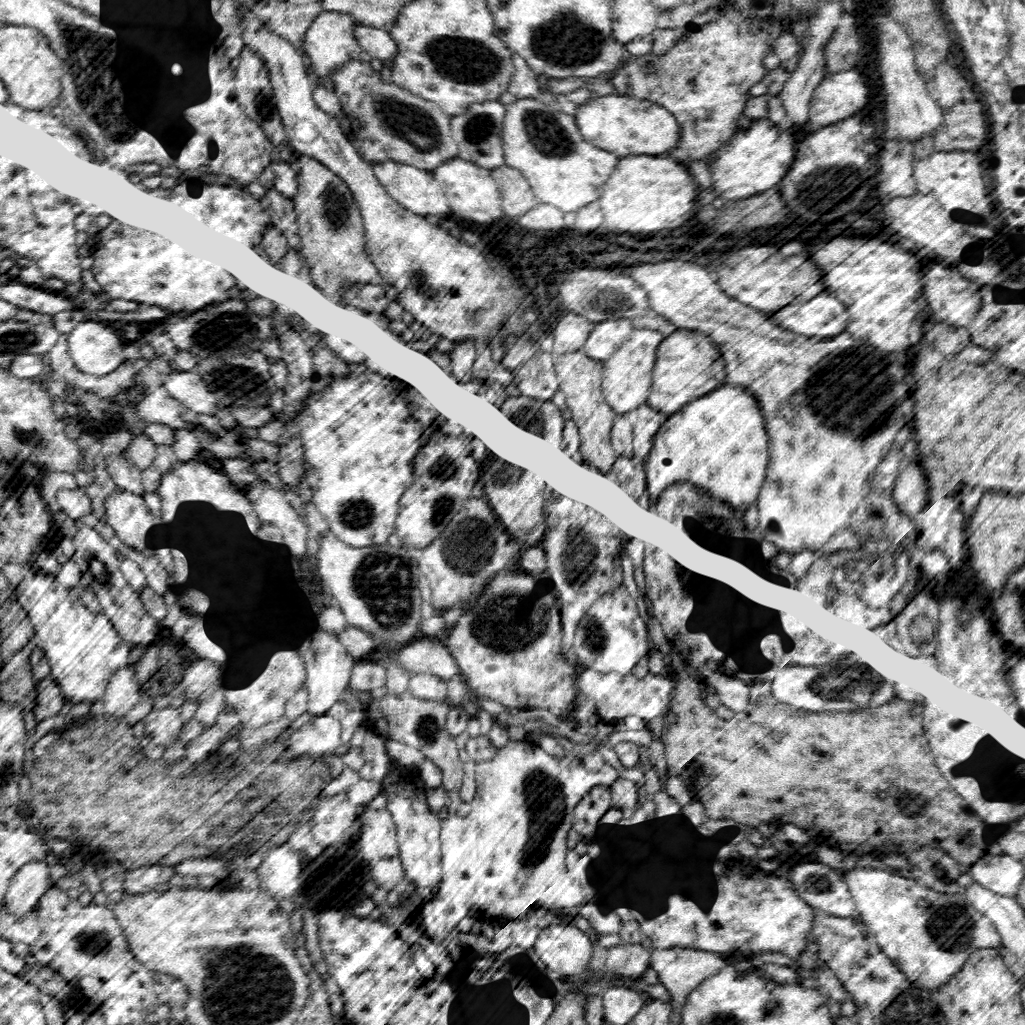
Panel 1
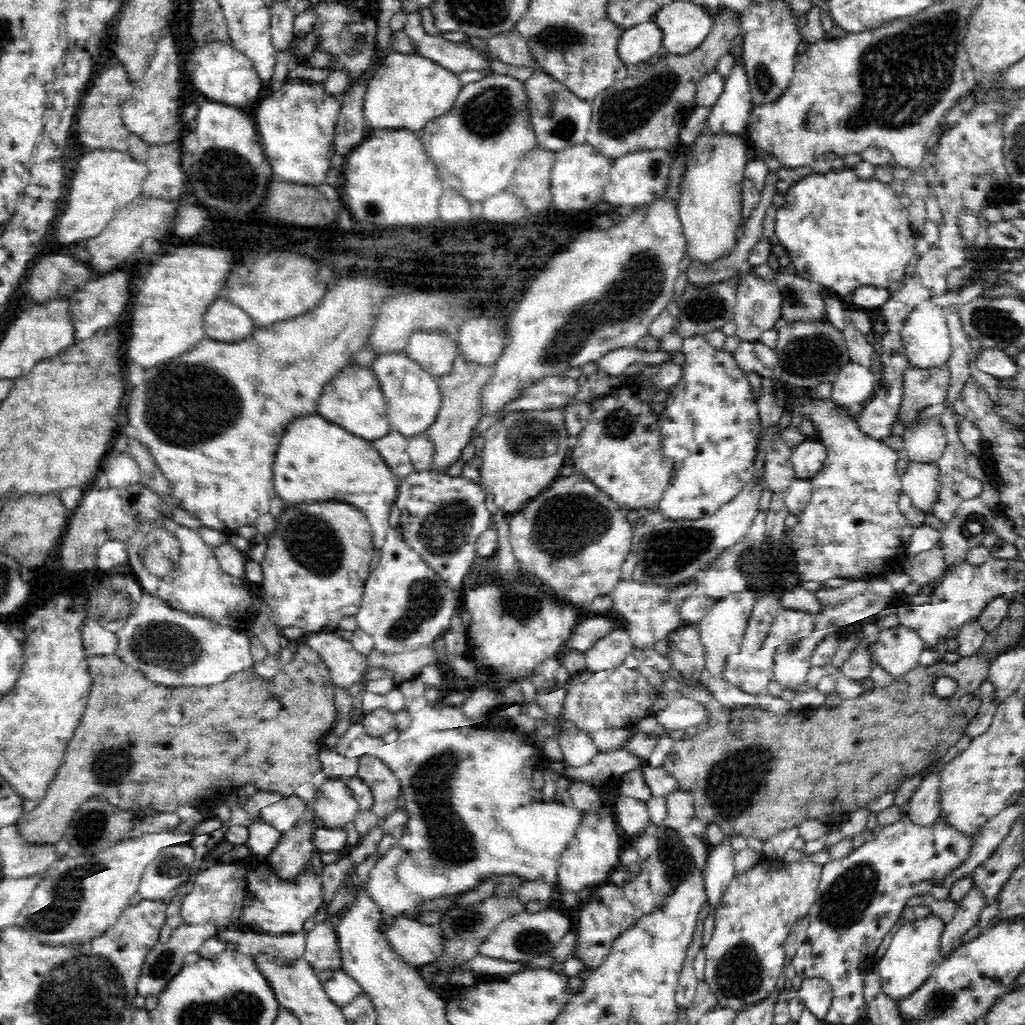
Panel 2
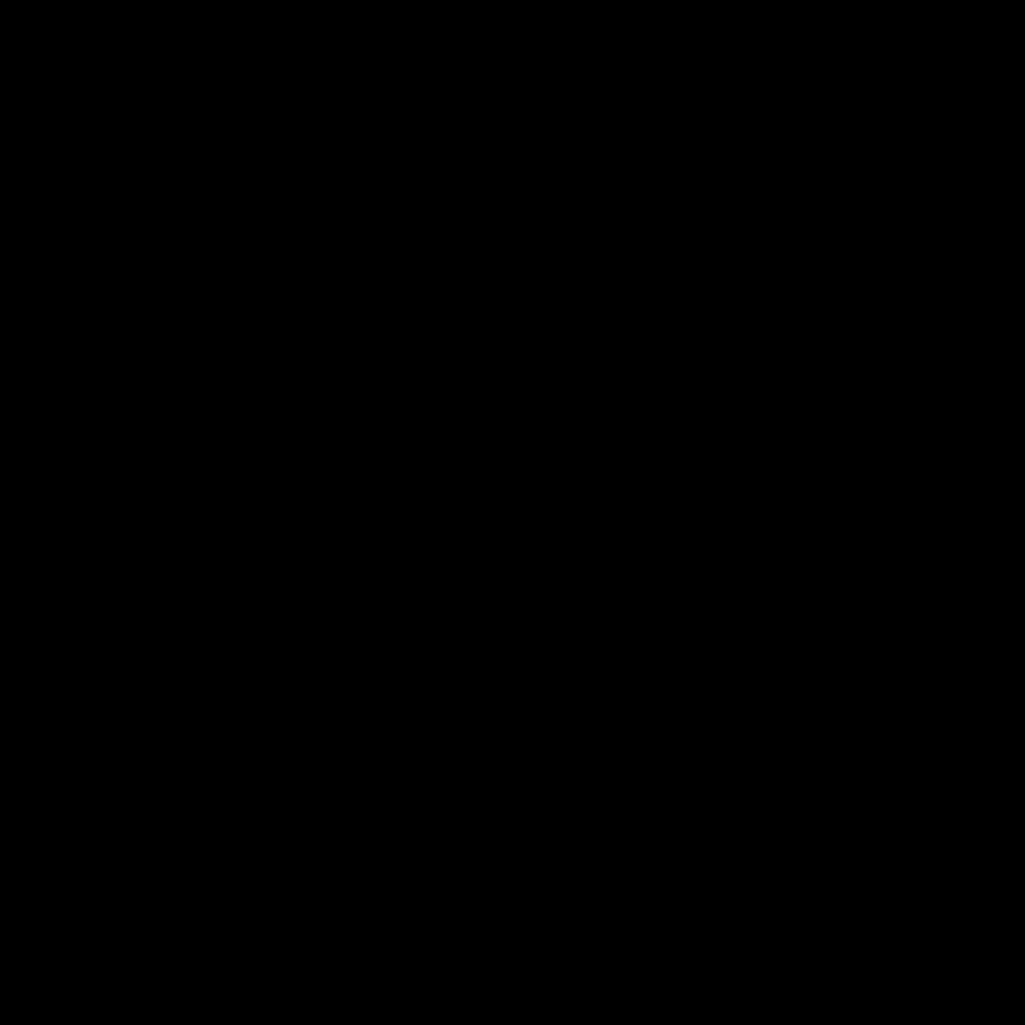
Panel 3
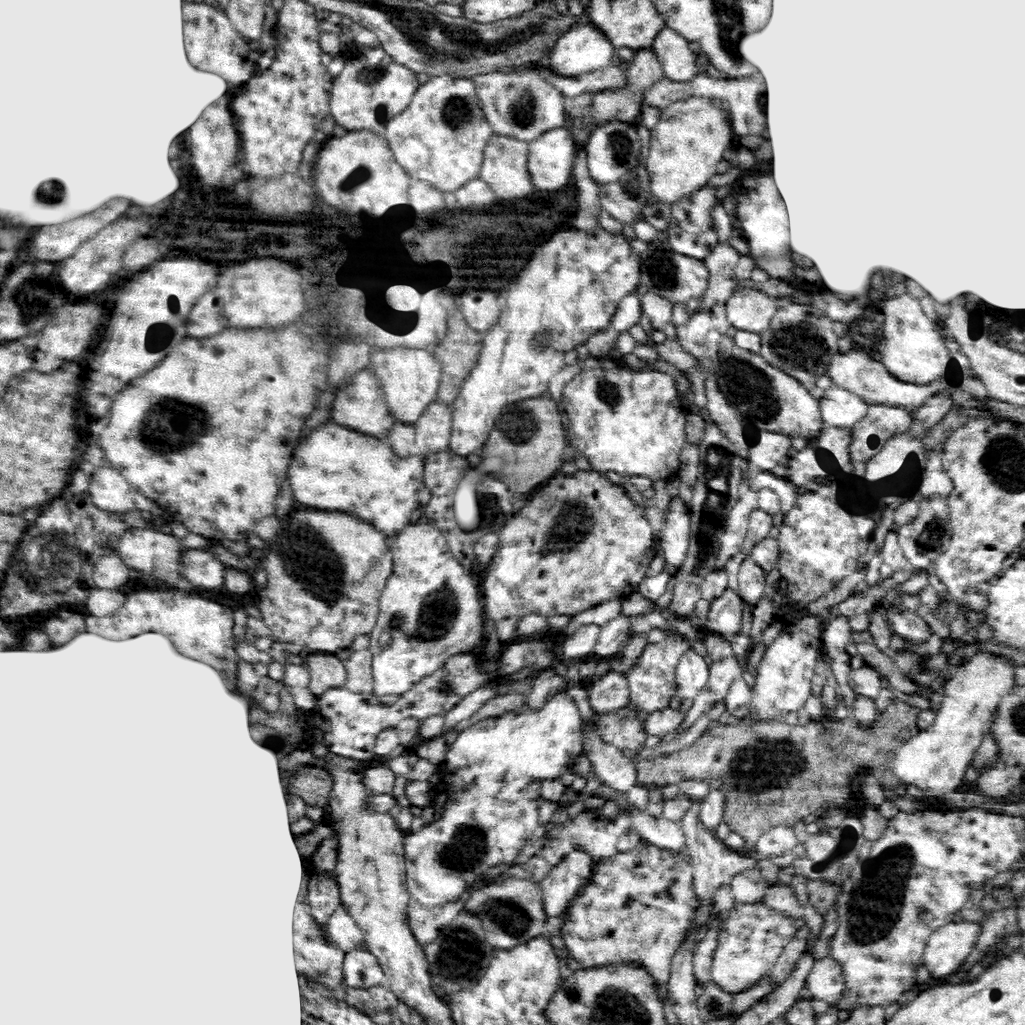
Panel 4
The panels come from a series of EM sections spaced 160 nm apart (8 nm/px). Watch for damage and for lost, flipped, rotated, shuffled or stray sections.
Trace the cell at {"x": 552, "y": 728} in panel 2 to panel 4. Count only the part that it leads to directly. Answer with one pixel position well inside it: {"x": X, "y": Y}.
{"x": 610, "y": 691}

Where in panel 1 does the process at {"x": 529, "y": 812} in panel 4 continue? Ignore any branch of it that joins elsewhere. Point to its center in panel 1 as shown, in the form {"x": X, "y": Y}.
{"x": 511, "y": 855}

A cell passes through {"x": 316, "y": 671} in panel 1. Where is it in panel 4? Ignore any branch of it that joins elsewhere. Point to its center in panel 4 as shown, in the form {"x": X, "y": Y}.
{"x": 724, "y": 617}

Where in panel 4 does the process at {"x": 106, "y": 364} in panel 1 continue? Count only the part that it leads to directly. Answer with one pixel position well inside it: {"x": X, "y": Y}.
{"x": 911, "y": 350}

